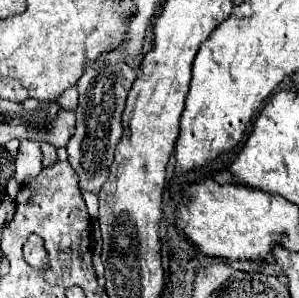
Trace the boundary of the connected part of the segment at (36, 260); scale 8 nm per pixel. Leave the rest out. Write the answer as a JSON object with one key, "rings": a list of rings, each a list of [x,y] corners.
{"rings":[[[30,235],[28,241],[24,243],[24,259],[30,261],[32,267],[36,270],[42,269],[46,265],[46,251],[44,251],[44,243],[38,235]]]}

